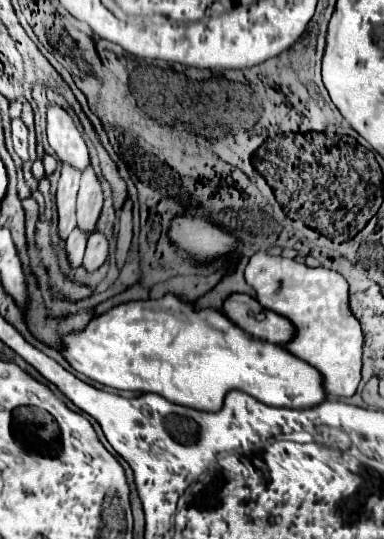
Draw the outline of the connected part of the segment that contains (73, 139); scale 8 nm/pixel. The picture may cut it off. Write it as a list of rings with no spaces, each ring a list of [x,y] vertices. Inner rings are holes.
[[[49,106],[47,110],[47,138],[49,146],[63,164],[69,164],[79,172],[89,166],[85,140],[75,128],[71,116],[59,106]]]

